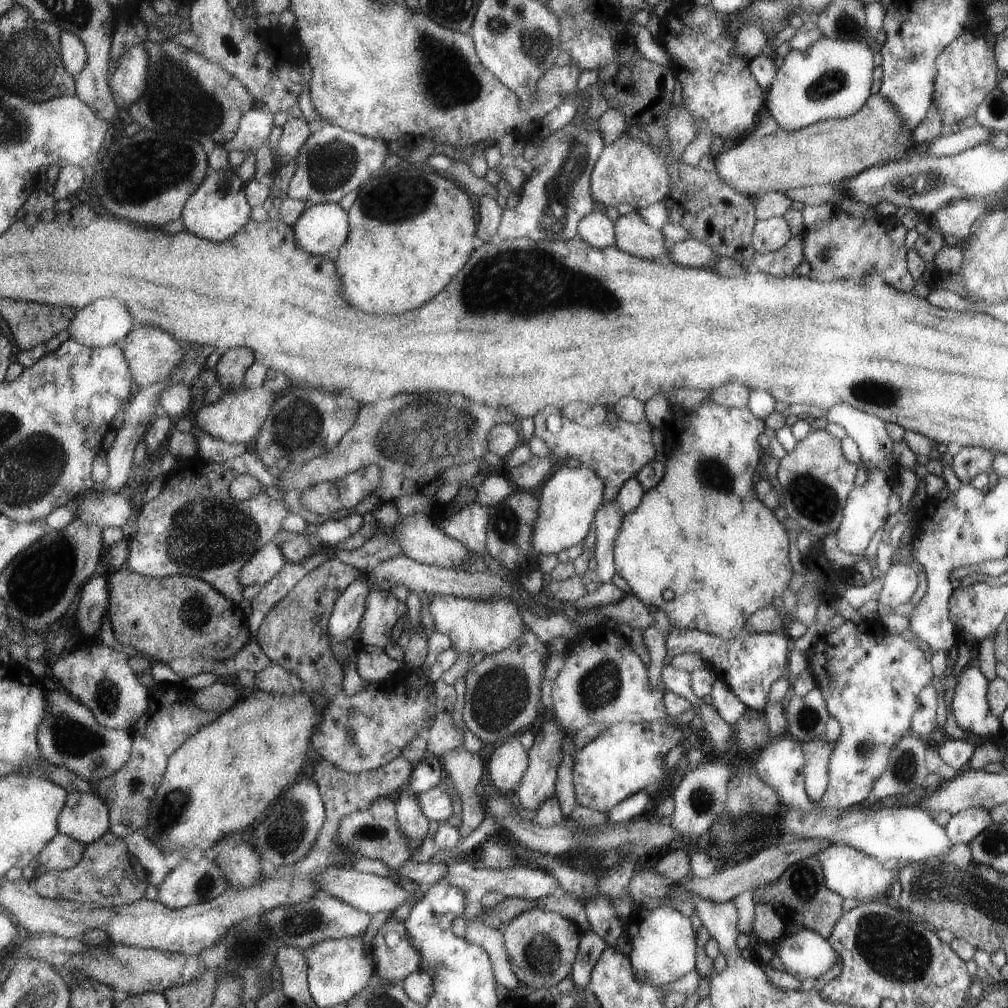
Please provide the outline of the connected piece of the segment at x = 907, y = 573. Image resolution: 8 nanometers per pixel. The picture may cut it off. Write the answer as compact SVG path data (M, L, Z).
M891 563L880 580L881 589L874 598L880 613L907 602L919 584L917 569L901 563Z

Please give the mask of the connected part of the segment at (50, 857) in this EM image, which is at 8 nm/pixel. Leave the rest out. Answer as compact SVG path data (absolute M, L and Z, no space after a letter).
M59 833L38 856L38 870L64 871L76 867L84 855L86 844Z

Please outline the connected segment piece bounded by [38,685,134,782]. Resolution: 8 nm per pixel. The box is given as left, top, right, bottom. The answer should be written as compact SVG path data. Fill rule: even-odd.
M58 685L47 692L51 703L38 732L40 752L47 761L64 766L90 782L106 779L125 766L132 755L134 739L131 732L100 725L88 706Z

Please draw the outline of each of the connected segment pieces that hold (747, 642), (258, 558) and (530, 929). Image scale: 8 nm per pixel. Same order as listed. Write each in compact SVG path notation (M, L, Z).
M672 628L665 645L667 654L673 659L683 653L700 656L707 667L718 676L725 686L746 706L747 709L761 712L767 702L767 692L771 684L783 674L787 662L789 638L780 633L740 633L729 640L703 631Z
M268 542L257 554L241 569L241 584L266 585L273 580L283 567L287 564L287 557L284 555L281 546L275 542Z
M537 907L513 919L506 925L503 934L511 968L522 984L555 992L561 980L572 976L583 934L583 929L576 922L558 912Z

